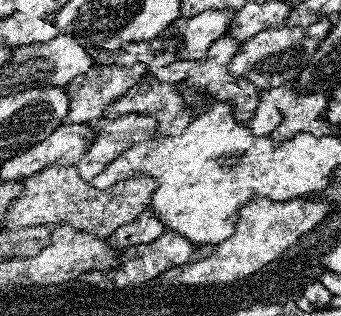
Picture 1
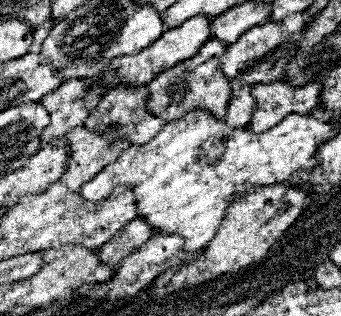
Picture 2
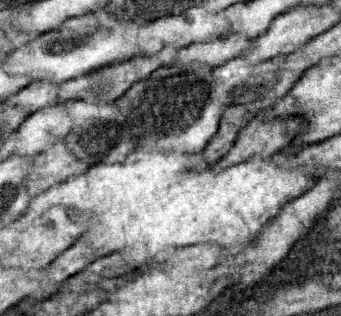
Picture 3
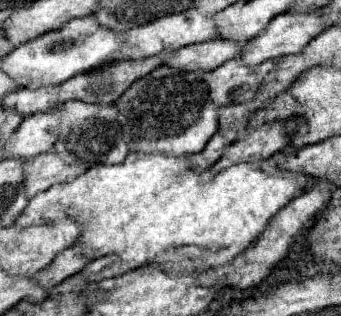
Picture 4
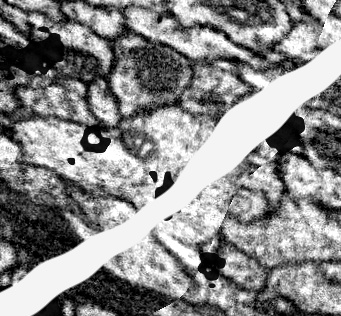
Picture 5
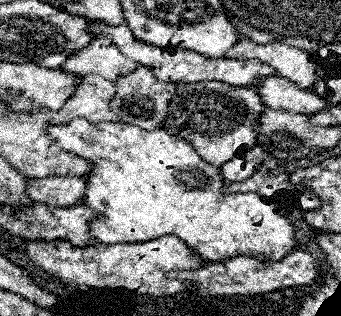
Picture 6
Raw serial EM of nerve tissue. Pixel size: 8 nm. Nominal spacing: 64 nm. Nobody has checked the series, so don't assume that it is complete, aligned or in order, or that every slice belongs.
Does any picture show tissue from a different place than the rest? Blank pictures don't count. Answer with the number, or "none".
none

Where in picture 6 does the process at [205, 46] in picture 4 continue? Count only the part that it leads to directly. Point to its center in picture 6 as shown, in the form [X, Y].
[277, 93]

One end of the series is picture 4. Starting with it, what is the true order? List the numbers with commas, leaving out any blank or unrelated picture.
4, 3, 6, 5, 2, 1

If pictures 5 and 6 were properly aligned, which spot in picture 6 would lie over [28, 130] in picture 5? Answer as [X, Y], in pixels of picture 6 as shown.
[289, 231]

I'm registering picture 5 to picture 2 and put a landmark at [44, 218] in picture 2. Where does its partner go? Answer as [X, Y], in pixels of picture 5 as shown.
[301, 218]

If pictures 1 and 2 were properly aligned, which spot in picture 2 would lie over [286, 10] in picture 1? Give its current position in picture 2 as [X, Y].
[275, 0]

